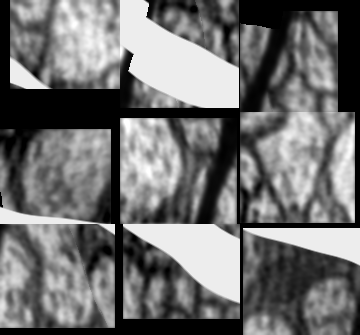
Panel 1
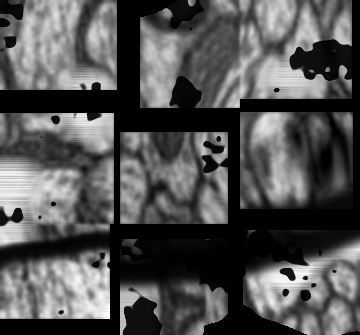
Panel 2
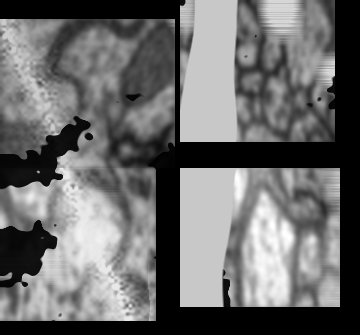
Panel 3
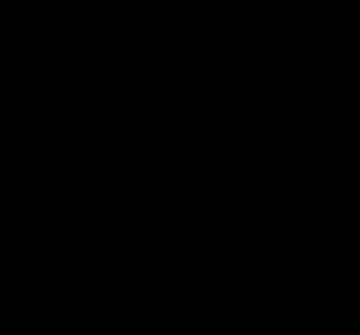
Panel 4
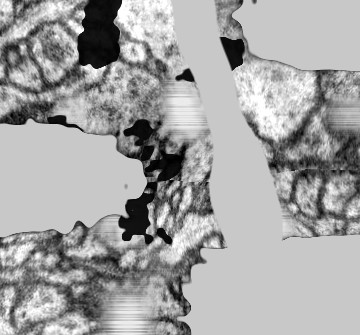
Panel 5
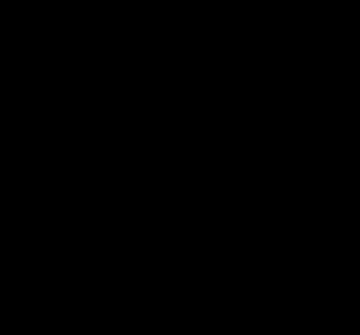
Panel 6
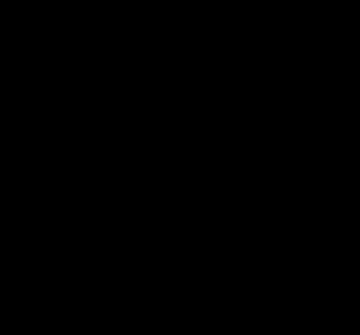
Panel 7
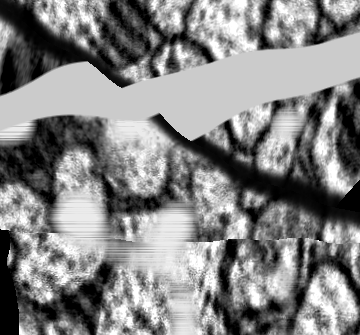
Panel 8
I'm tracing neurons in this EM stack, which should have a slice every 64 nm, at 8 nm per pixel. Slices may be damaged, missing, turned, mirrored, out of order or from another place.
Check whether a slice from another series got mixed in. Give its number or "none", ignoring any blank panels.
5

